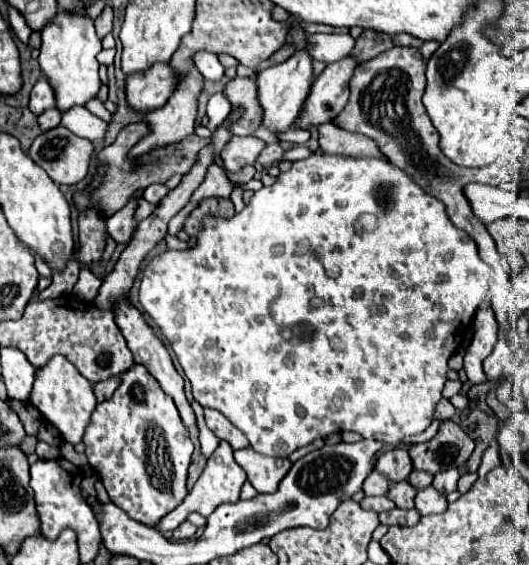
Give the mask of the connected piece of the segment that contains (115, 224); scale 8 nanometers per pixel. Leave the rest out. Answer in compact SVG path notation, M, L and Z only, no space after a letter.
M139 189L131 197L131 201L123 209L119 209L111 219L107 219L105 231L115 243L129 243L133 233L137 231L137 221L133 219L133 215L137 209L137 199L141 199L141 197L143 197L143 189Z

